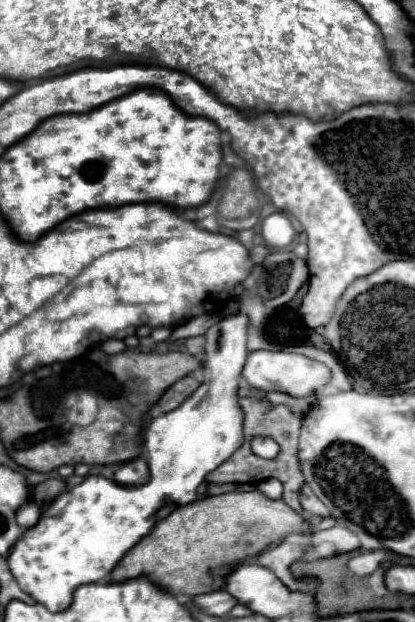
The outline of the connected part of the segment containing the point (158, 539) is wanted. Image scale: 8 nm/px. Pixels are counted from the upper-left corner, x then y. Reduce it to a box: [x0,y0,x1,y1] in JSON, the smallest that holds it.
[110,489,310,597]

